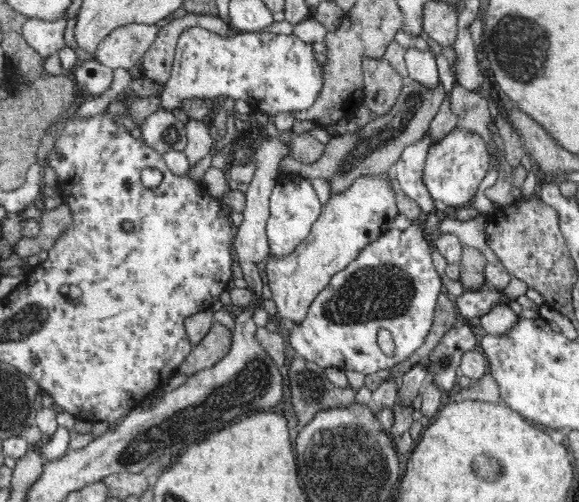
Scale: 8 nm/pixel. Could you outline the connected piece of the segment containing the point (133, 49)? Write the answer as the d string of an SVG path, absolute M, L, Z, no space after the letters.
M147 24L121 26L99 44L95 57L111 70L123 67L128 71L157 40L159 30L161 28Z

